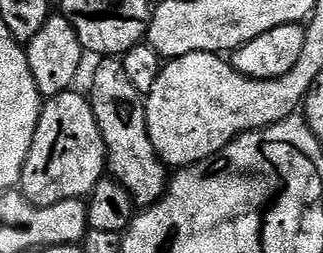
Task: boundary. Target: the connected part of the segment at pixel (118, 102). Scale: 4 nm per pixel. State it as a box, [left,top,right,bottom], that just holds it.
[88,60,171,207]

